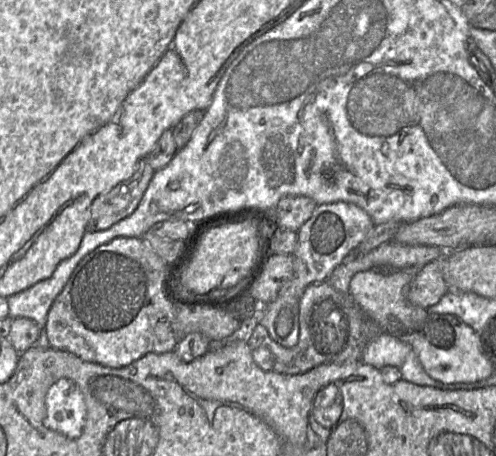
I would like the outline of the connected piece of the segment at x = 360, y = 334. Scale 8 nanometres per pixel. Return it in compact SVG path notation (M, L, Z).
M327 281L308 286L299 300L299 338L292 348L275 342L262 324L248 335L255 363L265 371L301 374L326 363L361 361L365 346L383 330L355 303L349 294L338 292Z

